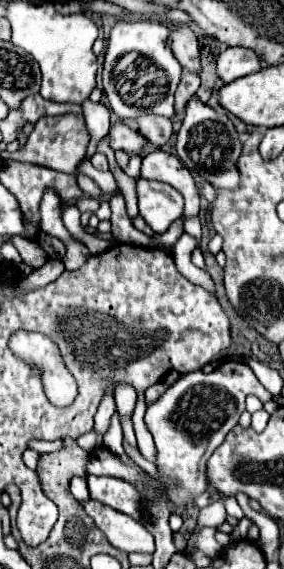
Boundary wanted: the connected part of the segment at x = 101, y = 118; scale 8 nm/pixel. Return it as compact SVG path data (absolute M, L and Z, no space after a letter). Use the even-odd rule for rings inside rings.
M85 99L81 103L81 109L83 109L83 117L85 117L85 123L87 123L87 129L91 133L91 143L89 143L89 149L87 149L87 155L91 157L95 153L97 141L107 137L107 131L109 131L109 109L103 103L93 103L91 99Z

